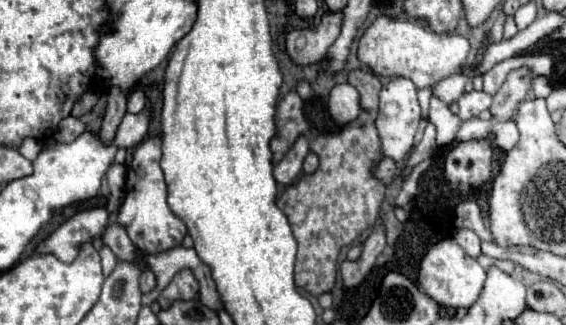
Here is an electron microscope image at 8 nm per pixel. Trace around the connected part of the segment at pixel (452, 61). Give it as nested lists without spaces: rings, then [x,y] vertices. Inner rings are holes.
[[[379,16],[361,36],[357,56],[377,76],[405,76],[413,80],[417,90],[431,88],[443,78],[465,68],[469,56],[469,40],[461,34],[437,34],[425,30],[411,20]]]

